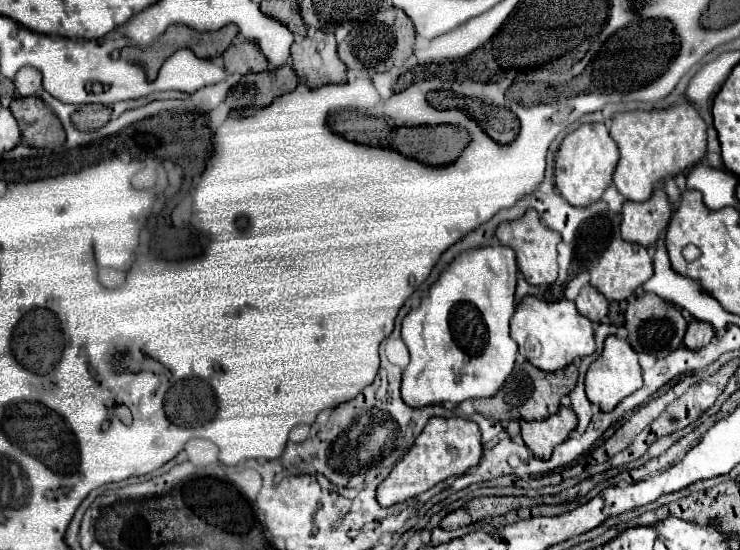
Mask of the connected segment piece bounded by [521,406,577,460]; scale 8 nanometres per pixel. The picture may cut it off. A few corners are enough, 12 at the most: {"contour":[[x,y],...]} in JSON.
{"contour":[[561,406],[539,422],[521,420],[527,448],[547,460],[577,426],[571,408]]}

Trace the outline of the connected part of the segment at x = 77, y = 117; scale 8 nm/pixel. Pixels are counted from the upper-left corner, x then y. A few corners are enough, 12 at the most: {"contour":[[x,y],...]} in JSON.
{"contour":[[83,104],[71,116],[77,130],[97,130],[111,120],[111,108]]}

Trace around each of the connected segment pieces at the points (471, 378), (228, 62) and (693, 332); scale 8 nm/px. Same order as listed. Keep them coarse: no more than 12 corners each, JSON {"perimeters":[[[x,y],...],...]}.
{"perimeters":[[[509,246],[457,254],[403,318],[413,408],[513,370]],[[251,40],[235,42],[223,52],[225,70],[261,72],[267,58]],[[693,320],[685,332],[689,350],[703,348],[713,338],[709,322]]]}

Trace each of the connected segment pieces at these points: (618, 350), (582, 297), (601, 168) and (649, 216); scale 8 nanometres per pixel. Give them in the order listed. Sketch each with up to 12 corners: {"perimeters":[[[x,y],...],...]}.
{"perimeters":[[[617,336],[589,366],[587,398],[603,412],[641,388],[637,352]],[[591,284],[575,298],[577,310],[591,322],[601,322],[607,298]],[[605,124],[569,132],[555,184],[573,206],[601,200],[619,150]],[[661,188],[623,202],[621,236],[653,244],[671,218]]]}

